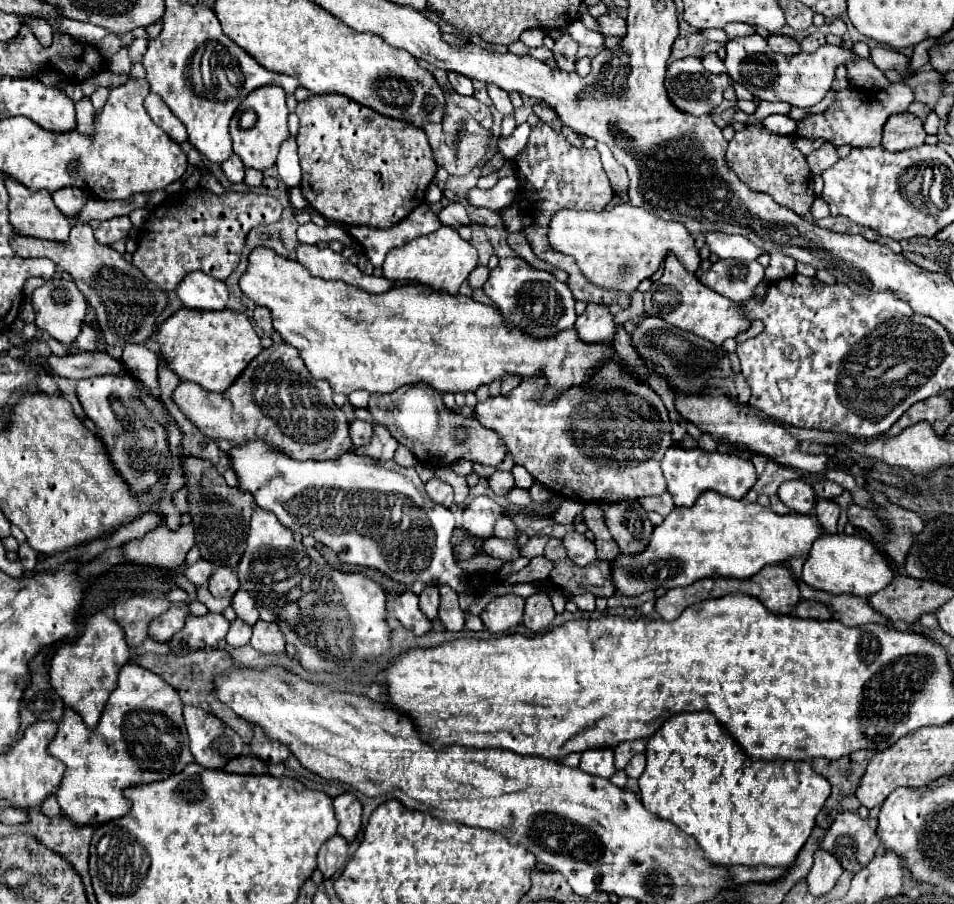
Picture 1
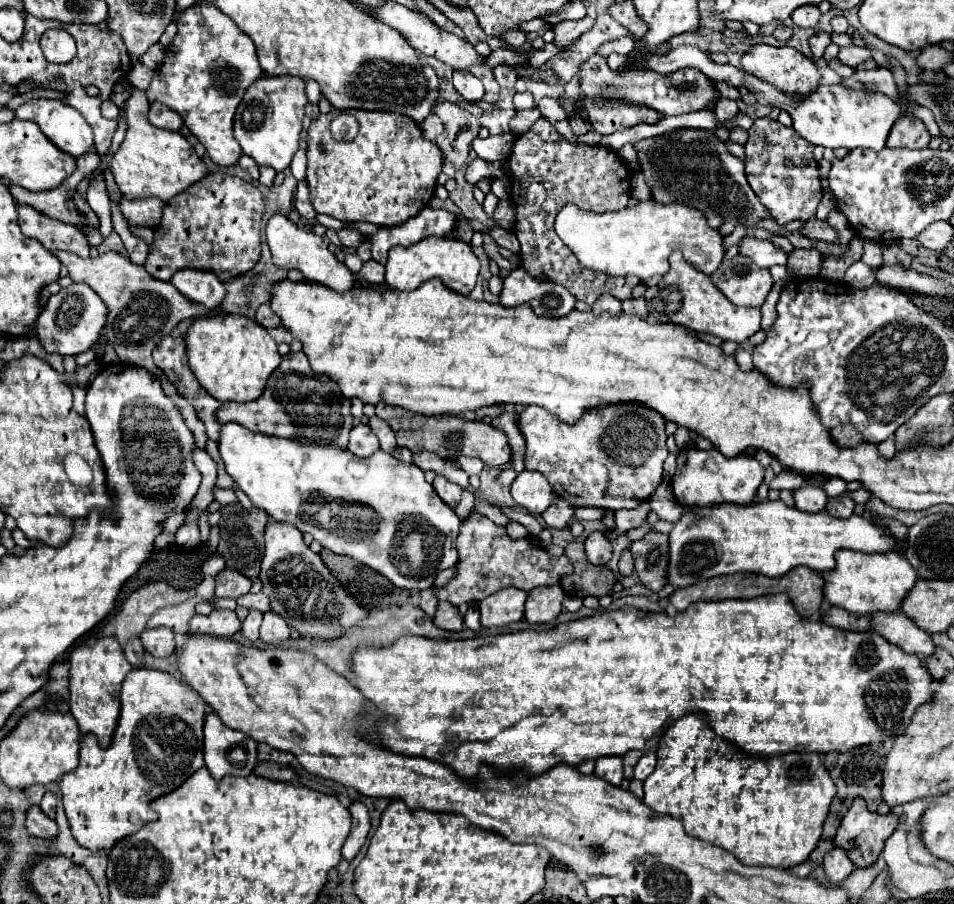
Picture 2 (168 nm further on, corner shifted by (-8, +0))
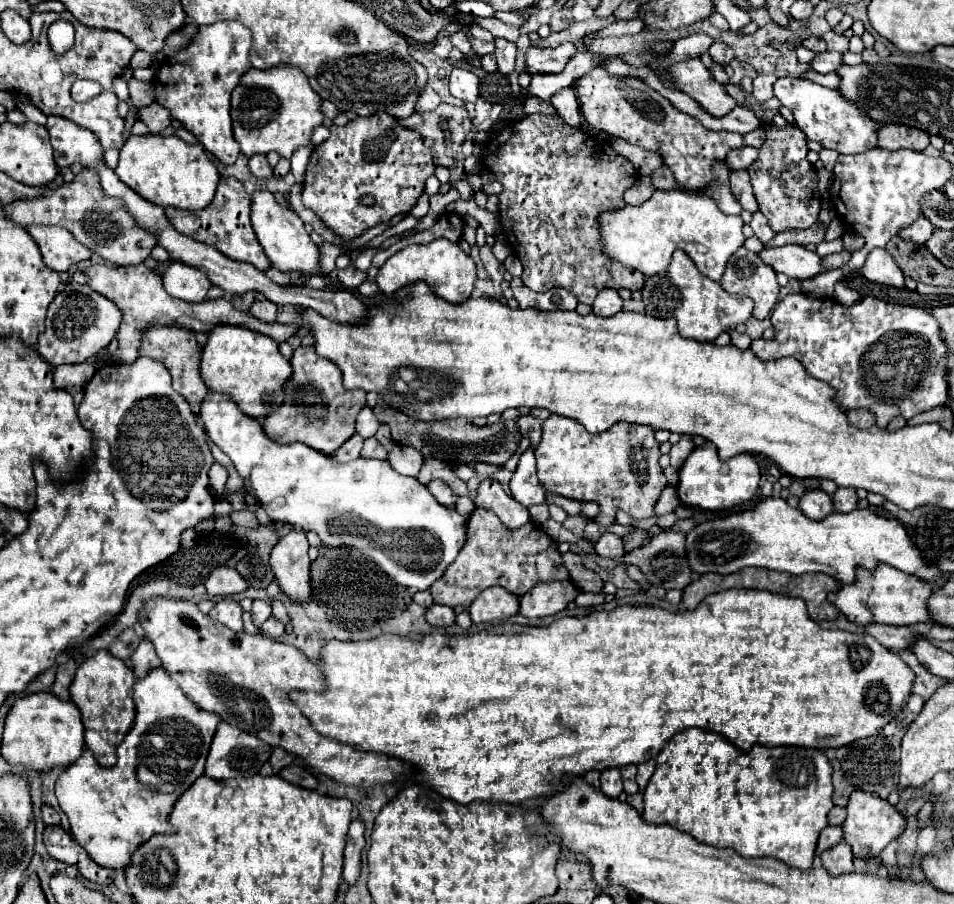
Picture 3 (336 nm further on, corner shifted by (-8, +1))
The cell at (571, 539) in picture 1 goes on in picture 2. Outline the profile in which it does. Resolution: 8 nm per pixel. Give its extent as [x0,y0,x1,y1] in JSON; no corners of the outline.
[584,531,612,565]

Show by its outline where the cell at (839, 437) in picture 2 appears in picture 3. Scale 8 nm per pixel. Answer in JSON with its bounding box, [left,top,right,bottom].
[846,410,874,430]

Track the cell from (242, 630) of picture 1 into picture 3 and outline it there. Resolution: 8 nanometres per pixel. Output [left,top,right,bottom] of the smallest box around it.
[252,600,270,628]

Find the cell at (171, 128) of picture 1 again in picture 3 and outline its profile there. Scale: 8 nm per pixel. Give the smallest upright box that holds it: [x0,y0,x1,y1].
[140,102,172,134]

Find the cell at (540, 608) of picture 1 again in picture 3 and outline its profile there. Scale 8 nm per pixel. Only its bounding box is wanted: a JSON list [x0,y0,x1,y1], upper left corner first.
[520,580,578,618]

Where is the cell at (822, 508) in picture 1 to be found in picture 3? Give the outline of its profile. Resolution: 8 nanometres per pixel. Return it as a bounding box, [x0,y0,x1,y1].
[832,488,856,512]

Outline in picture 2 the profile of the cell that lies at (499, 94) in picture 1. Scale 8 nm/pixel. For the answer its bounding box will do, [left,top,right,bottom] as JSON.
[494,65,518,87]

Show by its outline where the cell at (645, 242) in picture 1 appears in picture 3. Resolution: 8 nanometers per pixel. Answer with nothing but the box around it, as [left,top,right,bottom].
[596,190,746,280]

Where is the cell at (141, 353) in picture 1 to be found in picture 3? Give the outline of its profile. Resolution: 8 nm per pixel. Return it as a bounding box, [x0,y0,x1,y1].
[208,462,228,498]

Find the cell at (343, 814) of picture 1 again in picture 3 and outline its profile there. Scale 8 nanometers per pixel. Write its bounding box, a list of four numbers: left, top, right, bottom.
[342,818,366,884]

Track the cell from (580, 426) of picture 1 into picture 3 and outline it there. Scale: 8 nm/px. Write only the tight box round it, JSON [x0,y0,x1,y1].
[536,414,666,526]

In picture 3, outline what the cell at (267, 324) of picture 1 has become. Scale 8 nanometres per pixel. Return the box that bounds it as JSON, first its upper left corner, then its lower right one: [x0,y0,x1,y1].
[250,300,276,322]

